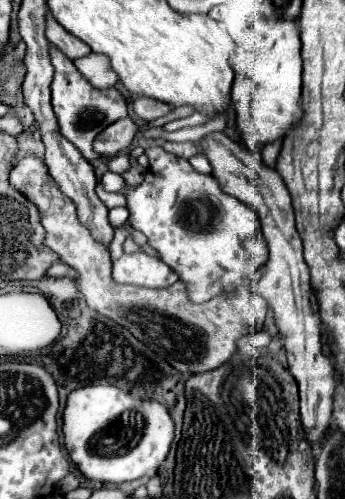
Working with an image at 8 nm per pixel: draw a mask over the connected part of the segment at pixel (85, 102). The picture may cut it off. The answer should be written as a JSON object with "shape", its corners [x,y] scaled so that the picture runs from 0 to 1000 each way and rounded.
{"shape":[[[145,88],[145,124],[157,132],[151,212],[168,236],[180,273],[197,285],[209,285],[255,323],[287,317],[290,313],[267,299],[267,281],[325,244],[371,232],[371,212],[365,212],[359,192],[336,176],[313,176],[313,180],[272,176],[255,160],[243,160],[243,152],[232,152],[209,120],[186,112],[157,88]]]}

